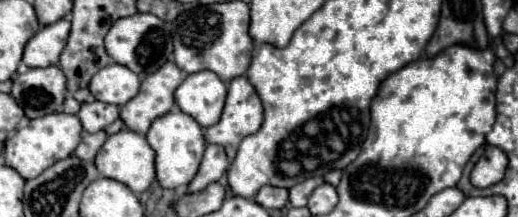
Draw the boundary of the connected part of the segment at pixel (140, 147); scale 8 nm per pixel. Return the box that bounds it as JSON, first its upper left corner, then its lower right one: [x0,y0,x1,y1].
[95,126,155,194]

